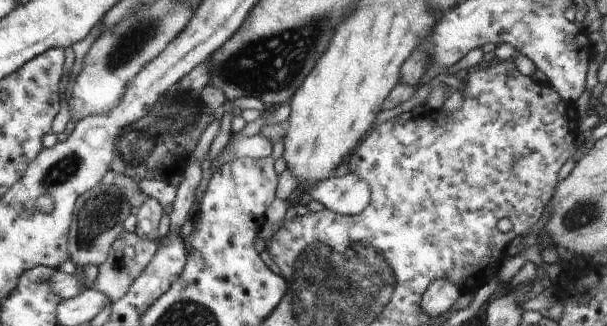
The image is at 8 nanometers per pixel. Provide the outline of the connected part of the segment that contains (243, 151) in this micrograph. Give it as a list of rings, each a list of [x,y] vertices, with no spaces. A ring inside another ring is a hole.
[[[240,133],[232,134],[229,143],[224,147],[225,152],[219,156],[217,167],[235,160],[235,158],[249,157],[251,159],[270,158],[272,144],[261,135],[253,137],[241,136]]]

